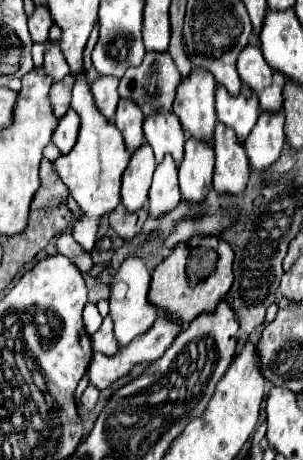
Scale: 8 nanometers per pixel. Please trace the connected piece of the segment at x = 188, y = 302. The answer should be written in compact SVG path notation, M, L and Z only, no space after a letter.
M219 240L217 254L219 254L217 270L207 280L201 280L195 288L191 288L187 284L187 276L185 276L189 248L187 248L187 244L177 244L171 250L171 254L153 272L153 280L151 280L151 288L149 288L149 304L155 306L159 312L163 312L171 322L175 322L183 328L187 328L201 312L211 314L217 308L217 304L227 298L231 282L233 282L233 278L231 278L231 250L227 248L227 244L223 240Z

